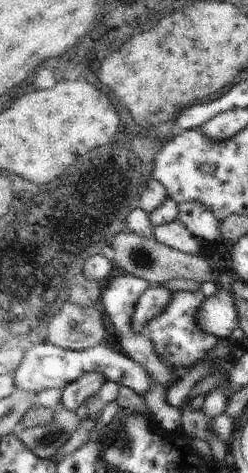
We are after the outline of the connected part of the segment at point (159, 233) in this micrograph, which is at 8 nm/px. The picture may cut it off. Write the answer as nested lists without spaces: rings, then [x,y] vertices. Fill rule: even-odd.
[[[178,219],[152,229],[152,235],[158,243],[168,245],[176,251],[182,251],[182,253],[188,253],[188,255],[200,255],[200,243],[190,233],[190,229],[184,227]]]

